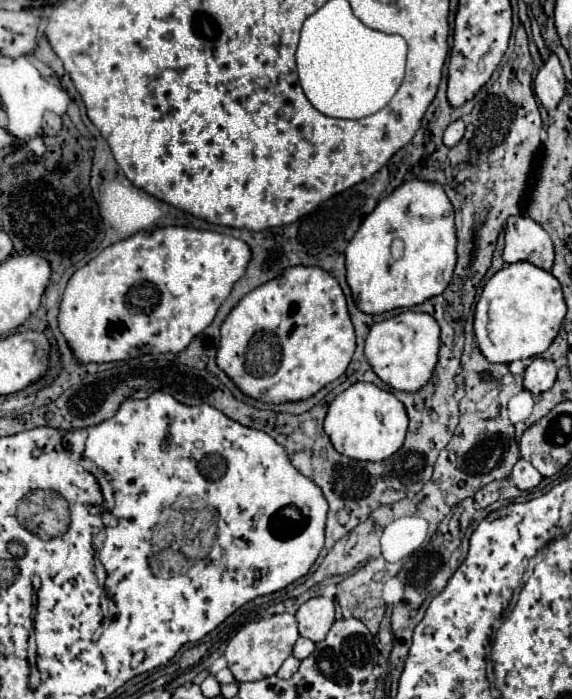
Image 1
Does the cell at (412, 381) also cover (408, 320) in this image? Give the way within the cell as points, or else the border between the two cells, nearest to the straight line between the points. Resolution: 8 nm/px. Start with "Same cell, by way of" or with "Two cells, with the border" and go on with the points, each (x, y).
Same cell, by way of (422, 332)

